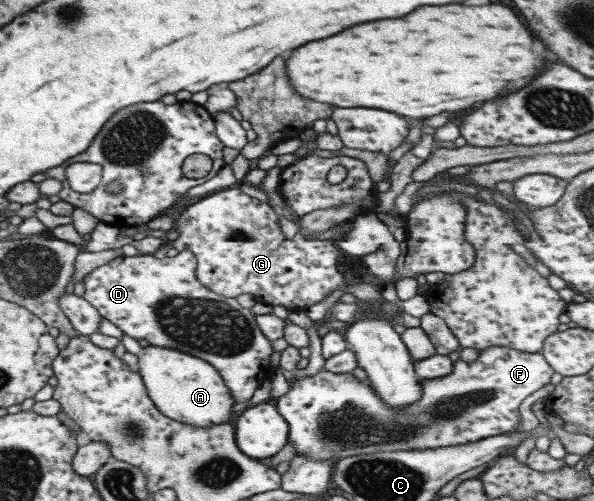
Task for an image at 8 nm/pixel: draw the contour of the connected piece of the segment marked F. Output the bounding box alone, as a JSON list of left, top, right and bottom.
[277,347,554,463]

